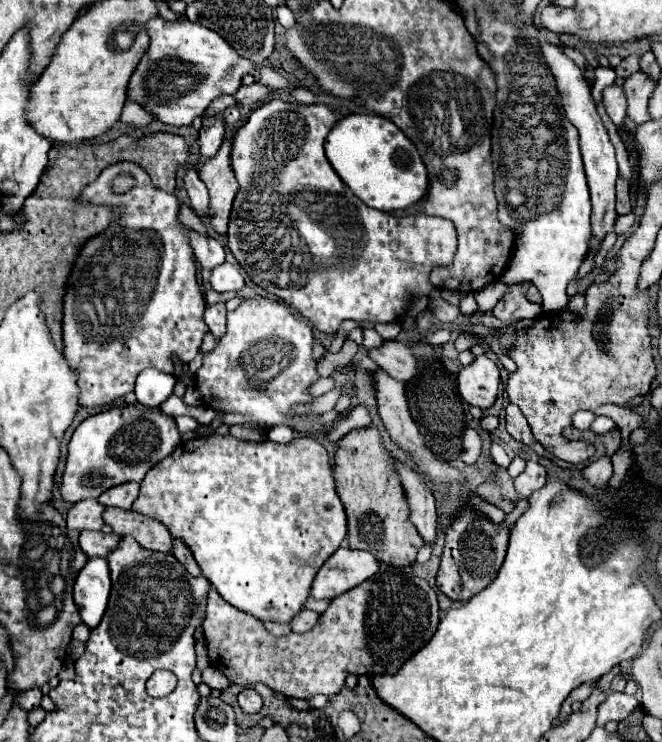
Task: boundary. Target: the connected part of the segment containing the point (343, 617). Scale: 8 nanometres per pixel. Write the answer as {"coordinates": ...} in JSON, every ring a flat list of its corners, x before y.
{"coordinates":[[380,565,378,573,350,589,348,593,338,595,330,601,328,609,320,615,316,627,306,633,292,633,286,637,274,637,268,633,260,619,232,607,226,603,216,589,208,593,206,617,202,621,206,647,210,665,224,673,230,683,264,683,272,691,282,693,286,697,310,699,316,693,336,695,344,687,344,679,348,673,356,675,384,675,396,673,404,661,408,661,416,651,420,651,438,627,438,601,434,589,420,577,416,577,408,569,396,569,390,565]]}

